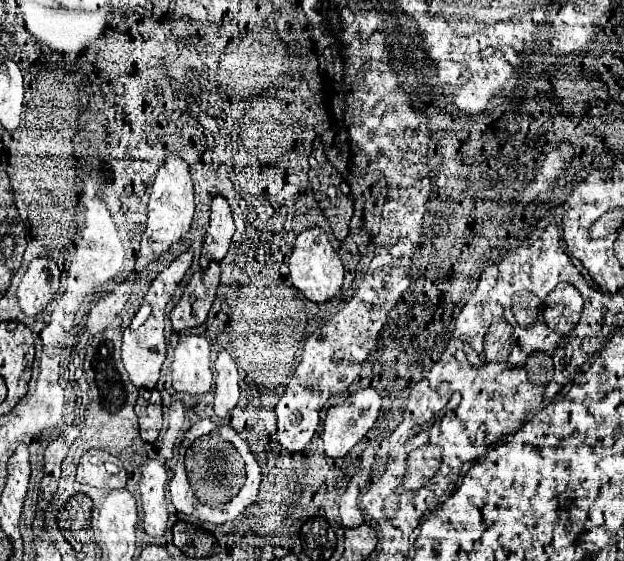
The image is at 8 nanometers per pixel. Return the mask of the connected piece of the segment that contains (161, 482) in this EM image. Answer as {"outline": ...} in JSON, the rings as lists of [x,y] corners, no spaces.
{"outline":[[[149,460],[141,468],[141,482],[139,482],[139,492],[141,492],[141,512],[143,512],[143,530],[153,536],[161,538],[167,528],[167,496],[165,496],[165,486],[167,486],[167,472],[163,464],[157,460]]]}

